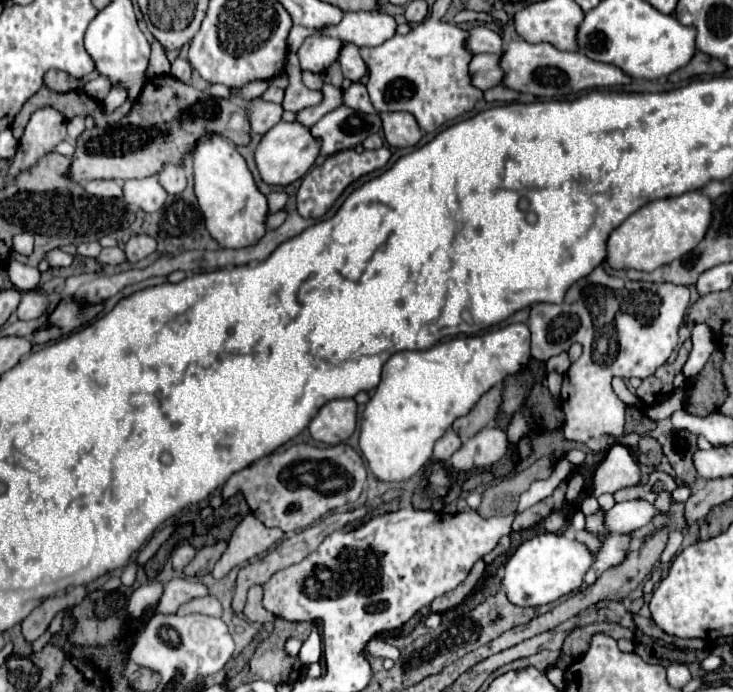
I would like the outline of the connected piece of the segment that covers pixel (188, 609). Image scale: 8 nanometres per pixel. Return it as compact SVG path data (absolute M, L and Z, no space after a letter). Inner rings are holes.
M208 594L208 596L202 596L202 598L194 598L194 600L190 600L190 602L186 602L186 604L182 604L178 608L180 616L182 614L194 614L194 612L220 618L222 616L222 606L220 606L220 602L212 594Z

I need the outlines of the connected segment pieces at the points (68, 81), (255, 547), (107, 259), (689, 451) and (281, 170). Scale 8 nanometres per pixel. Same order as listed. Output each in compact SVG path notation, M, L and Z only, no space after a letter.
M48 70L44 74L44 84L56 92L68 92L80 88L80 80L62 70Z
M248 514L232 532L228 548L222 554L222 558L216 562L212 576L224 578L234 566L242 566L250 558L266 552L280 538L282 538L280 528L266 528L256 516Z
M116 246L116 248L104 248L104 250L100 252L98 260L104 262L104 264L112 264L112 266L116 266L116 264L122 264L122 262L126 260L126 256L124 256L124 250Z
M674 430L666 436L662 444L664 456L672 464L676 478L680 478L686 484L692 484L696 480L696 472L692 466L692 456L698 450L696 446L696 434L688 430Z
M278 122L260 140L254 152L260 178L270 186L288 186L302 178L318 158L318 140L310 136L310 128L302 128L298 122Z

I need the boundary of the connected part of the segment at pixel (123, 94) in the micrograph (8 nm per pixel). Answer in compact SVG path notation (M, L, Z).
M112 86L112 90L110 90L110 94L104 98L104 110L106 112L112 112L112 110L116 110L124 100L128 98L128 90L126 88L122 88L122 86Z

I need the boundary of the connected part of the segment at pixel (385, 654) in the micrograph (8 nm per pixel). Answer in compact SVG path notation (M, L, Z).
M374 636L366 646L364 646L364 652L368 656L374 656L374 658L390 658L390 660L398 660L400 652L398 648L390 646L388 642L384 642L382 636Z

